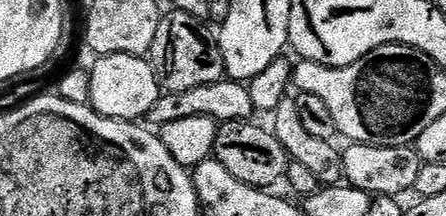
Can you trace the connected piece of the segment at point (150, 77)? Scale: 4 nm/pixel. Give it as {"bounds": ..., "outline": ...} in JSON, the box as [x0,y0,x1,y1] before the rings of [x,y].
{"bounds":[90,54,162,121],"outline":[[[130,54],[96,56],[90,64],[90,106],[98,114],[115,120],[139,121],[152,111],[154,102],[162,95],[160,80],[145,57]]]}

